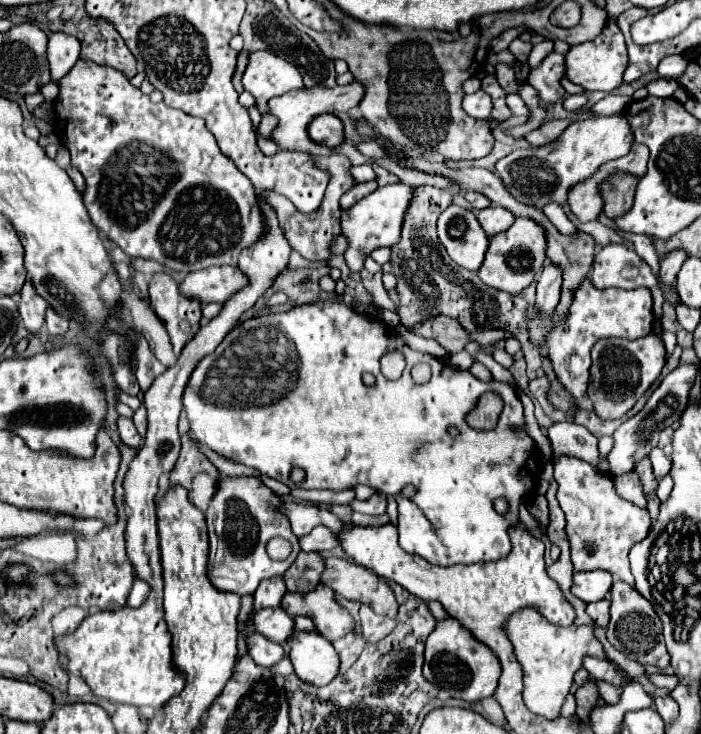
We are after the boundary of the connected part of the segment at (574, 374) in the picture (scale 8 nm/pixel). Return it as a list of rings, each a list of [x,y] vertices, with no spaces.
[[[586,278],[584,284],[576,290],[568,320],[564,320],[564,324],[558,324],[558,326],[554,326],[552,320],[548,320],[548,324],[540,324],[540,316],[536,316],[536,310],[534,310],[534,320],[530,322],[530,334],[532,334],[532,340],[540,344],[542,354],[550,360],[552,370],[556,372],[556,378],[560,380],[562,388],[574,398],[580,398],[586,394],[586,388],[588,388],[592,344],[600,338],[610,338],[610,336],[628,338],[628,340],[648,336],[652,332],[654,319],[652,296],[648,288],[596,290]]]

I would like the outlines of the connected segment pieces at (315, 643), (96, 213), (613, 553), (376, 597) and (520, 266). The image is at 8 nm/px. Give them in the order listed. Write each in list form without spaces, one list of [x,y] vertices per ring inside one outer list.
[[[294,632],[288,638],[288,656],[300,680],[326,686],[330,684],[340,670],[340,658],[332,642],[328,642],[318,632]]]
[[[78,60],[74,64],[74,68],[60,80],[60,94],[54,102],[56,108],[56,116],[58,120],[58,132],[60,138],[64,142],[64,146],[70,150],[72,156],[72,166],[76,166],[80,170],[80,174],[86,180],[86,190],[84,190],[84,206],[90,214],[92,224],[102,230],[116,246],[120,246],[128,256],[136,256],[136,258],[148,258],[148,260],[156,260],[162,266],[174,270],[174,272],[196,272],[196,270],[204,270],[210,266],[236,266],[238,262],[238,254],[242,248],[248,248],[250,244],[254,244],[260,238],[260,232],[264,228],[262,216],[260,216],[260,208],[256,204],[256,192],[250,184],[250,180],[220,152],[214,136],[210,134],[210,130],[206,128],[202,118],[190,116],[182,110],[174,110],[168,108],[164,102],[152,104],[148,96],[144,96],[140,92],[140,88],[134,88],[130,84],[128,78],[122,76],[122,72],[116,72],[114,68],[100,68],[98,64],[92,64],[88,60]]]
[[[556,456],[552,458],[552,464],[554,478],[558,482],[556,498],[566,514],[566,536],[570,542],[570,558],[574,570],[608,570],[610,574],[634,586],[628,552],[636,542],[648,536],[648,510],[636,508],[632,502],[622,500],[614,492],[612,476],[598,472],[592,464],[584,460],[572,456]]]
[[[334,556],[326,558],[320,584],[332,588],[336,596],[342,596],[350,602],[368,604],[376,614],[388,618],[396,618],[398,614],[398,602],[388,582],[360,564]]]
[[[516,218],[516,222],[506,232],[490,238],[490,248],[478,270],[478,276],[480,276],[480,280],[484,280],[484,284],[488,284],[496,290],[520,294],[524,288],[528,288],[534,282],[536,274],[542,270],[544,260],[546,260],[544,228],[540,224],[536,224],[532,218]]]

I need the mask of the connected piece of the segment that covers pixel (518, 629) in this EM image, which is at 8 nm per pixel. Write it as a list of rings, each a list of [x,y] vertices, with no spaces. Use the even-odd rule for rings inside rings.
[[[522,608],[508,616],[504,624],[504,632],[508,640],[512,642],[514,656],[518,664],[522,666],[524,674],[524,690],[522,698],[528,710],[534,714],[540,714],[544,718],[558,718],[560,708],[564,704],[564,698],[568,696],[568,690],[574,682],[574,674],[578,668],[582,668],[584,656],[596,656],[606,658],[602,644],[596,640],[590,626],[556,626],[548,622],[538,608]]]

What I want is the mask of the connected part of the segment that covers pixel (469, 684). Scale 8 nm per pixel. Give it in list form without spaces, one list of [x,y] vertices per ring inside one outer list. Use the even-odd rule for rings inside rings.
[[[448,618],[438,622],[434,632],[426,640],[426,662],[424,676],[428,682],[438,688],[446,688],[452,698],[460,698],[466,702],[480,702],[488,696],[494,696],[500,678],[500,662],[494,652],[476,640],[458,620]]]

